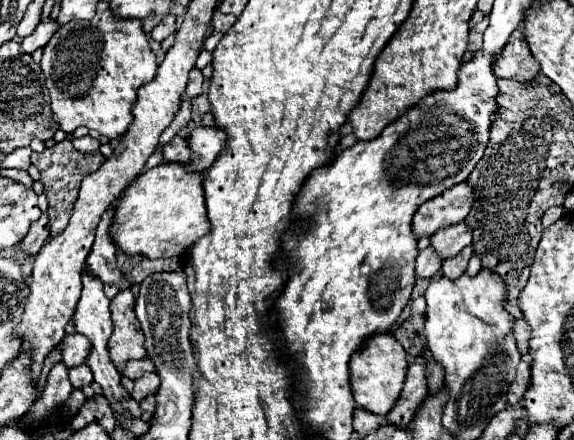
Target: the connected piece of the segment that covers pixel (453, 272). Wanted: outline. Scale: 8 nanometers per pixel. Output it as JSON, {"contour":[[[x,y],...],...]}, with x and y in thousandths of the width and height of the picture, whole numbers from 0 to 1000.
{"contour":[[[812,559],[812,564],[808,564],[805,573],[798,573],[791,586],[774,591],[774,600],[770,600],[770,623],[774,623],[780,636],[801,632],[801,627],[812,618],[812,605],[815,605],[815,591],[819,591],[822,577],[826,577],[822,559]]]}

